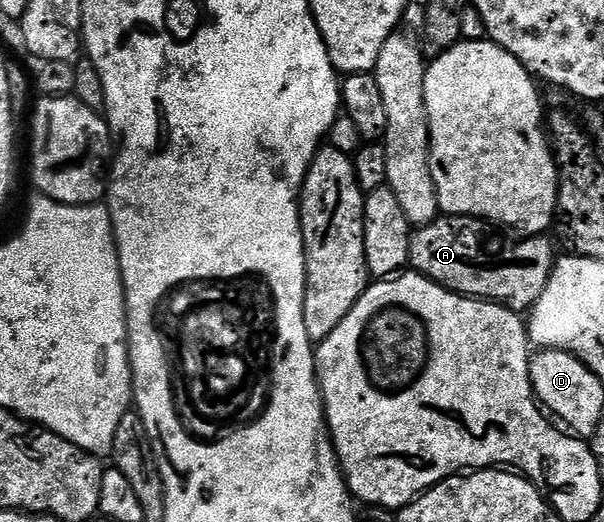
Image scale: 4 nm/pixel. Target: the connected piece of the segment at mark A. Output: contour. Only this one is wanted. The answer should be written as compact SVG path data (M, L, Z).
M438 216L431 224L416 227L409 236L409 266L453 294L495 302L518 312L532 310L553 271L555 253L548 237L525 236L502 254L488 254L481 250L481 238L473 226L472 218Z

